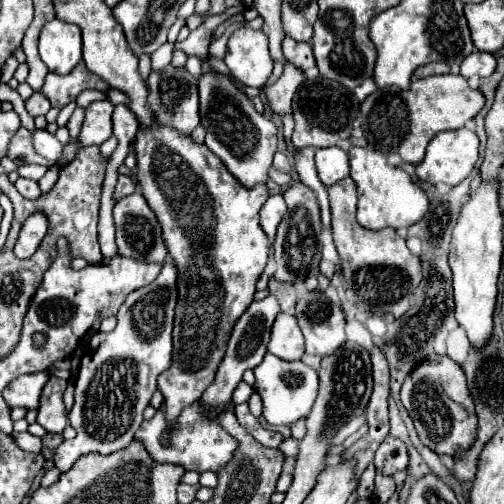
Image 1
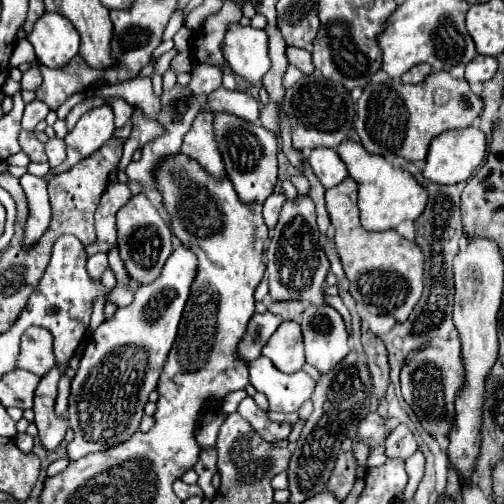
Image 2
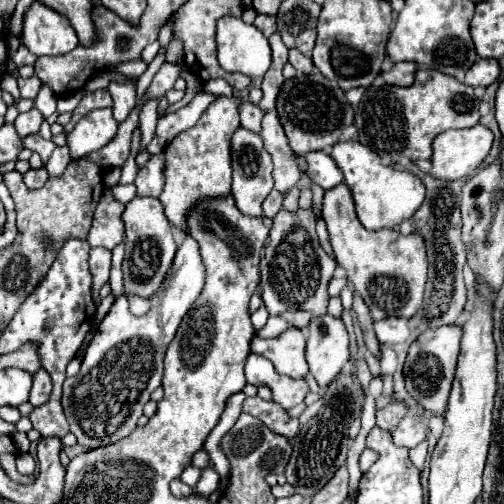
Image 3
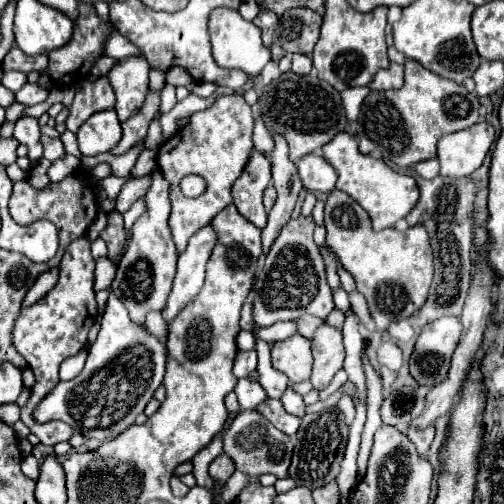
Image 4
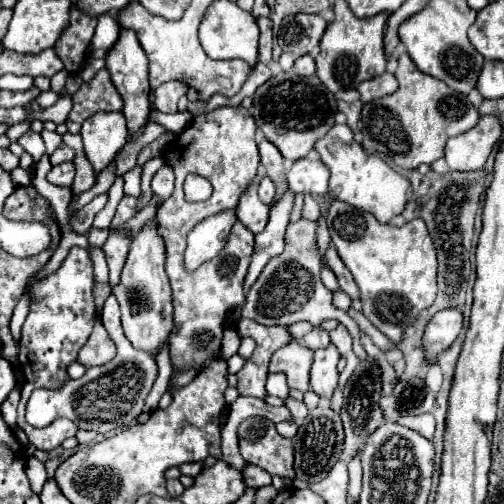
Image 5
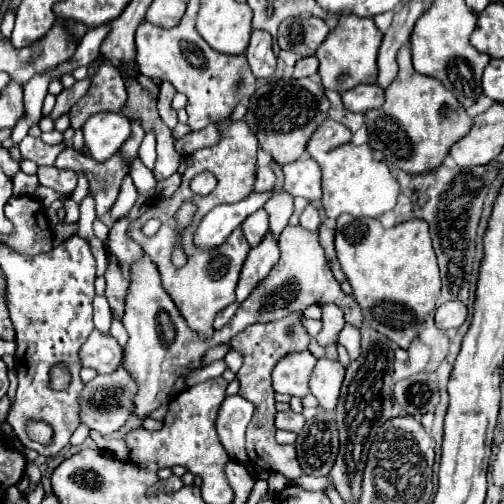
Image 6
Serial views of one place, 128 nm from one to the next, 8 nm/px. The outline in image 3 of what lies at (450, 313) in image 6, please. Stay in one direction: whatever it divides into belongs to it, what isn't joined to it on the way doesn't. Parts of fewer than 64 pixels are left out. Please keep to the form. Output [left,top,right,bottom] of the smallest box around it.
[404,326,462,414]

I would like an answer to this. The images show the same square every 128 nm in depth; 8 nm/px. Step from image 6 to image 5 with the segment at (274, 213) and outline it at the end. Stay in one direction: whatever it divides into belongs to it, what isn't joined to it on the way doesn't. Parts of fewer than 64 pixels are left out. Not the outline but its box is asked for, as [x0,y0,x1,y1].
[260,140,288,206]

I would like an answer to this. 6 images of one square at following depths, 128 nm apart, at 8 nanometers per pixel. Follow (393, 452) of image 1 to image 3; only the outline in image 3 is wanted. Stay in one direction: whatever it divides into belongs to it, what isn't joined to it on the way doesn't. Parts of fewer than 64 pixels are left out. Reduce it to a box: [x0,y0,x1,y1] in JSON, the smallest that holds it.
[392,410,442,448]

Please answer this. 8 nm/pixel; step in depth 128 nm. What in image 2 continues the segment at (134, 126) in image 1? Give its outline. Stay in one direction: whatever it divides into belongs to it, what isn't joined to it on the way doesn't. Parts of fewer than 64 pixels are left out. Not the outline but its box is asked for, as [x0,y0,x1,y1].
[110,98,132,128]

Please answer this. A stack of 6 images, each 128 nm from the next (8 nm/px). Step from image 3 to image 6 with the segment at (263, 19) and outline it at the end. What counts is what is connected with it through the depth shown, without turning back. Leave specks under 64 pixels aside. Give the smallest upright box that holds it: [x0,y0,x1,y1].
[244,30,276,78]

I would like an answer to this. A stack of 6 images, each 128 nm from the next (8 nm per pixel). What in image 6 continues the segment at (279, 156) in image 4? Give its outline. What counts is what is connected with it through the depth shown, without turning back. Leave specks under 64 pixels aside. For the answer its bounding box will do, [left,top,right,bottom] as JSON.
[236,234,280,304]

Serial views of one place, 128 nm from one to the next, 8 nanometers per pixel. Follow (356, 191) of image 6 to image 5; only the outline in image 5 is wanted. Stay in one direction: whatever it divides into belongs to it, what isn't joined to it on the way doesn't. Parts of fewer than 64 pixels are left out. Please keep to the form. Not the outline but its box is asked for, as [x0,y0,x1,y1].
[314,134,410,224]

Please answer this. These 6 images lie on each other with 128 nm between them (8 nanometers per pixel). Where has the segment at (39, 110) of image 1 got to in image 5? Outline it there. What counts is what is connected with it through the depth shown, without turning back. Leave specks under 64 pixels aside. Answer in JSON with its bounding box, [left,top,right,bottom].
[18,130,46,160]

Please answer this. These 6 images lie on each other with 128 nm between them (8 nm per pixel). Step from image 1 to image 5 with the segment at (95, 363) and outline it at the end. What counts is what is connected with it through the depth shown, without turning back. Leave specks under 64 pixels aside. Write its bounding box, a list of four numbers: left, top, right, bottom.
[26,210,238,432]

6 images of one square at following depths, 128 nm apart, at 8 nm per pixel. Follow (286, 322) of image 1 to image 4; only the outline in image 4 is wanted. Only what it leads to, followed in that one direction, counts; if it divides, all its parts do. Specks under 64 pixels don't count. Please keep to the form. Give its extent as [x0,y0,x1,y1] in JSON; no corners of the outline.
[236,330,312,382]

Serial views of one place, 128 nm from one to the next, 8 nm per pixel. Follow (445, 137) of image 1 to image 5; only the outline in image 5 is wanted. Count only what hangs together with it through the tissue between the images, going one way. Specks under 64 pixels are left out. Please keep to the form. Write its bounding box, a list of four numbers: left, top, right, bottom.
[444,114,502,170]

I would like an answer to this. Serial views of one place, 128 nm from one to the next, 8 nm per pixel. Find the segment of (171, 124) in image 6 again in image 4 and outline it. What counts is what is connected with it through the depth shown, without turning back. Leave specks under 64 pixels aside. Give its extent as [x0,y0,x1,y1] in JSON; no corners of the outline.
[160,84,176,114]

